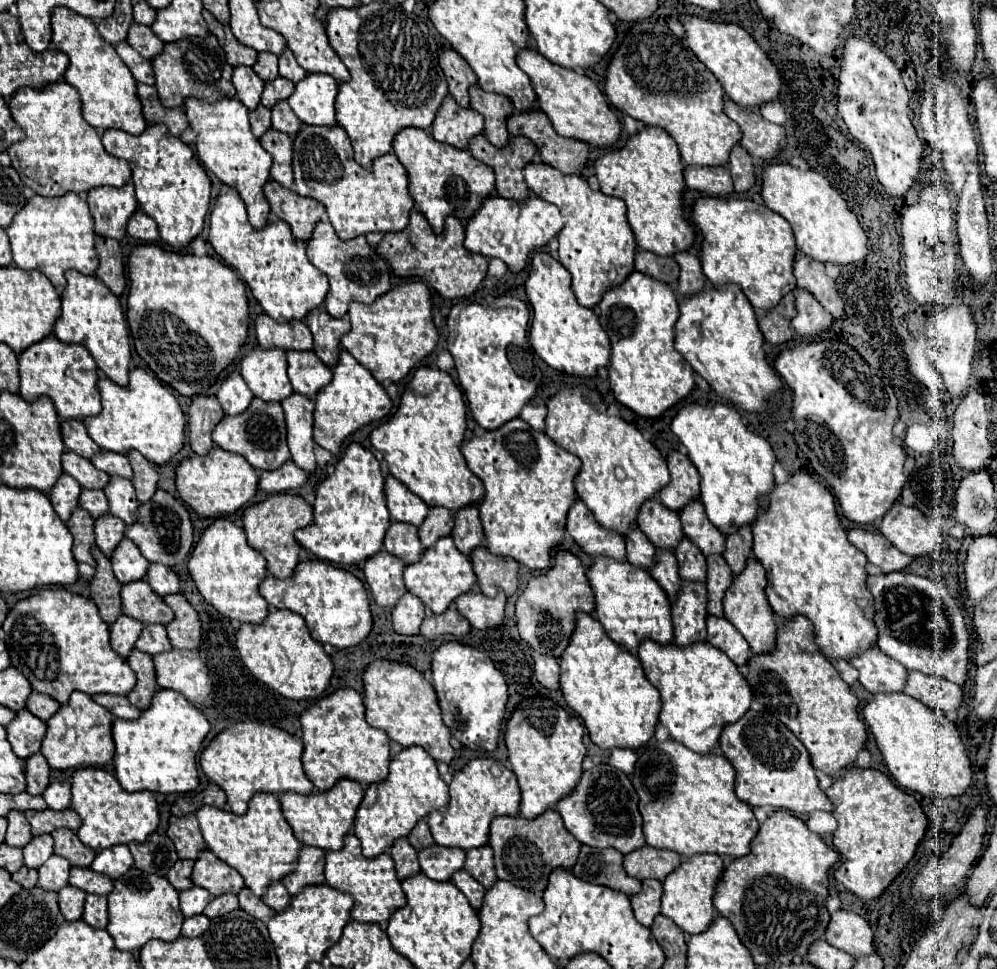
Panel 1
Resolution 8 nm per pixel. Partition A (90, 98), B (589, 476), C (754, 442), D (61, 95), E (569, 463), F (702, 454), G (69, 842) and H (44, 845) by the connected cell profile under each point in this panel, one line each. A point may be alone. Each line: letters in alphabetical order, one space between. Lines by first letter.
A
B
C F
D
E
G
H

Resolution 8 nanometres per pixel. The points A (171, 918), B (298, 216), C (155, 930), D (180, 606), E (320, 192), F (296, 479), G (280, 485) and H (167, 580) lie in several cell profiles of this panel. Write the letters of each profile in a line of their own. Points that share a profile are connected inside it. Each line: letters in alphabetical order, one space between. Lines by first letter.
A C
B
D
E
F G
H

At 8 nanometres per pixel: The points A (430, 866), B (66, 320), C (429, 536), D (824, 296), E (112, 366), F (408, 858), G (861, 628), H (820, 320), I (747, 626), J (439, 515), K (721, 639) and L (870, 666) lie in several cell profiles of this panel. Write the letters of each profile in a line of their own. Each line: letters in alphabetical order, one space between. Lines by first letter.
A
B E
C J
D
F
G
H
I
K
L

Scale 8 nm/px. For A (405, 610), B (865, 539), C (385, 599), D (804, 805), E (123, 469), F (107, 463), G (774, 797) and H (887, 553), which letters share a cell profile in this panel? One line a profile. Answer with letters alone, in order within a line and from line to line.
A
B H
C
D G
E F

